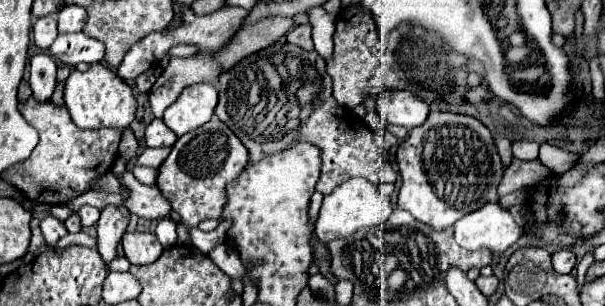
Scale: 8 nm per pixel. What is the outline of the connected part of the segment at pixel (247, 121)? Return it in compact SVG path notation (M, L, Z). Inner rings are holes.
M277 41L223 73L217 89L219 105L215 115L247 145L251 153L249 163L293 147L299 141L311 141L323 151L321 179L317 183L317 191L323 195L351 177L365 177L375 185L395 183L397 171L391 165L389 153L397 137L389 131L367 127L351 111L335 103L325 61L315 51L303 51L297 45Z

